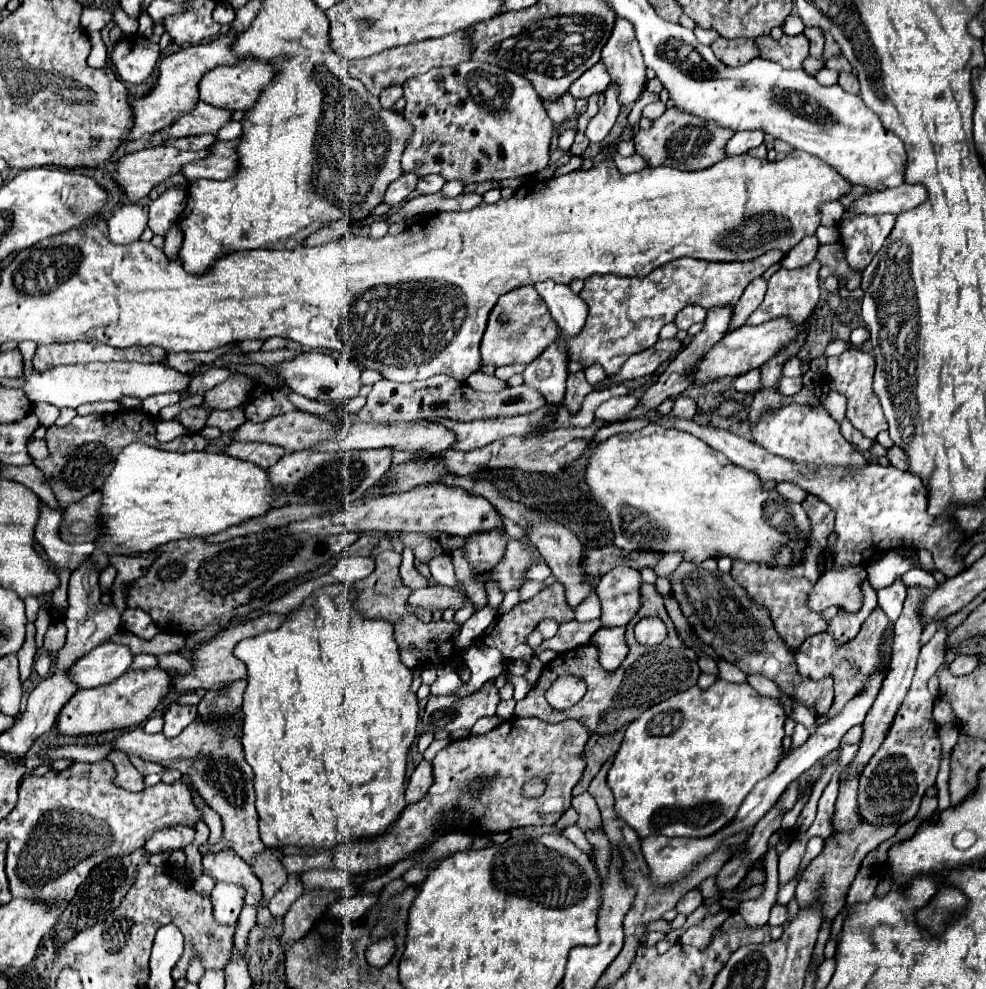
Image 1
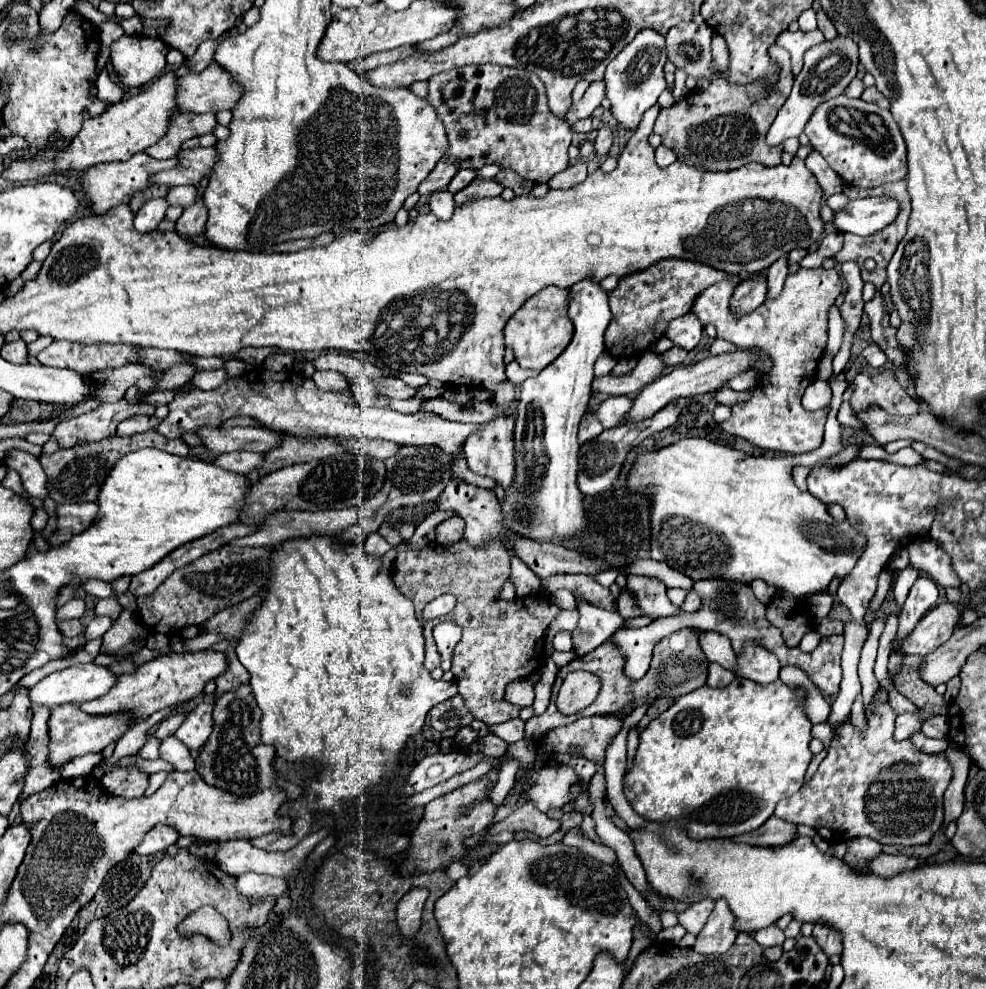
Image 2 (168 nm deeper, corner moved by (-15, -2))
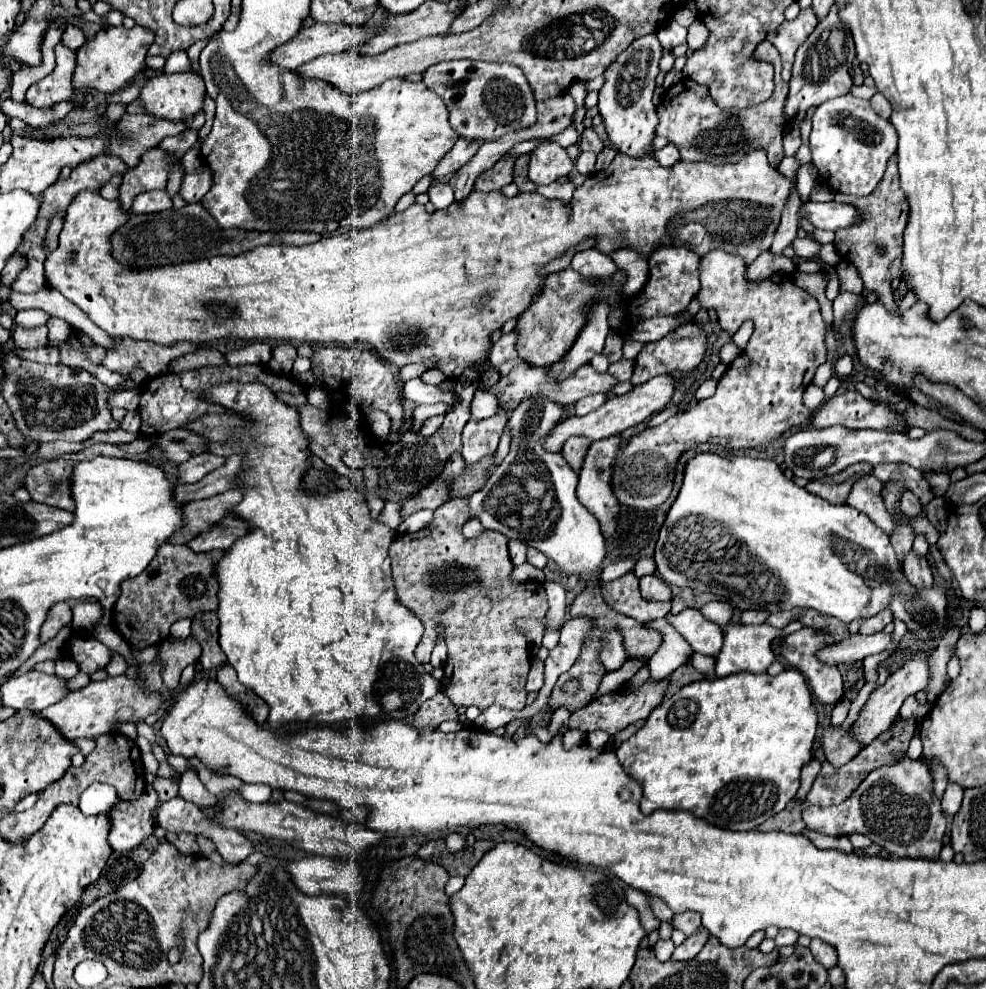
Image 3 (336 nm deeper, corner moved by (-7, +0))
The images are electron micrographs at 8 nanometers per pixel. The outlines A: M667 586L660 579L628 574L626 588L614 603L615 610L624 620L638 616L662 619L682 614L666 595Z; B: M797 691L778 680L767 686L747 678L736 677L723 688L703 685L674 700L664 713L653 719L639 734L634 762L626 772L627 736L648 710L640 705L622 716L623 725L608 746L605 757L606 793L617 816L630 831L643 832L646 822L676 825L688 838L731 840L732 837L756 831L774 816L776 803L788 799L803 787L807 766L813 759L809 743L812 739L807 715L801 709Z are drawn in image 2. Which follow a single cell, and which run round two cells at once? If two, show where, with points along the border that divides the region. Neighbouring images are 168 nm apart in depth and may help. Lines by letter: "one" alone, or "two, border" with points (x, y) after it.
A: two, border (626, 588), (633, 600), (634, 606), (642, 615)
B: two, border (626, 772), (623, 776), (622, 785), (624, 797), (629, 805), (646, 821)

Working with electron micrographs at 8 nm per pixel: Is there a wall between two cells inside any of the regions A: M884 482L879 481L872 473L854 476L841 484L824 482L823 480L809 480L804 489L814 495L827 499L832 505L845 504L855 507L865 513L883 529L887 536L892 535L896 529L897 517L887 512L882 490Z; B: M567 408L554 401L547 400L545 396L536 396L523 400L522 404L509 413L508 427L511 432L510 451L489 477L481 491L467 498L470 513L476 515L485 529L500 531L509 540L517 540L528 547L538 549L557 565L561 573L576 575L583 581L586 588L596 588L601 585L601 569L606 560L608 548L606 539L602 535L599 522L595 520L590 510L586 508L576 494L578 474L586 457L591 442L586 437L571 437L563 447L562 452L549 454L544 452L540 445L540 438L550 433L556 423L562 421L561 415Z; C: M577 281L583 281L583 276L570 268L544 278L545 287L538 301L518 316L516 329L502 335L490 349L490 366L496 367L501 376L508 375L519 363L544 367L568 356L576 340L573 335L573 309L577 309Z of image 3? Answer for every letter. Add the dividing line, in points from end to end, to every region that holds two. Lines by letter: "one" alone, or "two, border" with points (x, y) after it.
A: two, border (859, 476), (852, 483), (843, 501), (844, 503)
B: two, border (562, 452), (564, 461), (577, 474)
C: two, border (515, 329), (517, 334), (516, 350), (524, 361)

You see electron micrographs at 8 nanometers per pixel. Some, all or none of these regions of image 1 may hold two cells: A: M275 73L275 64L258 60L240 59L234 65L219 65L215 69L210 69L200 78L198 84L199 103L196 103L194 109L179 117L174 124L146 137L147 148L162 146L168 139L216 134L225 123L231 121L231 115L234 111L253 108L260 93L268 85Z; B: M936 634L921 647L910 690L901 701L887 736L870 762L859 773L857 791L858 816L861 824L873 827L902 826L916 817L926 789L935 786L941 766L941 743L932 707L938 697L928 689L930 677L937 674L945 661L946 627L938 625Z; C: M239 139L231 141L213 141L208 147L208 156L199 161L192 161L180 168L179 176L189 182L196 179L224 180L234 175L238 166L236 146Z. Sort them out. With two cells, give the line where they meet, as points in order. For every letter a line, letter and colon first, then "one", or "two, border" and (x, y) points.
A: two, border (199, 101), (201, 100), (232, 112)
B: one
C: one

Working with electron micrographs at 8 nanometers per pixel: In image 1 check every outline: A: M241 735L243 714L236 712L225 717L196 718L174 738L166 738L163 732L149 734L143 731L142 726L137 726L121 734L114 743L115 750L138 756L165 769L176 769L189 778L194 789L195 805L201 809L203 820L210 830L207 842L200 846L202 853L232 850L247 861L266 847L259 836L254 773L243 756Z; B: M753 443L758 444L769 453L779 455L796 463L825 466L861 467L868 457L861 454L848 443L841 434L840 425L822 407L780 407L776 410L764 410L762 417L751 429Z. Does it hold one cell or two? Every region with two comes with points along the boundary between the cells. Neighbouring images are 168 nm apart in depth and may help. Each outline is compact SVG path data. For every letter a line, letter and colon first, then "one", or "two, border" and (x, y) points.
A: two, border (194, 791), (221, 819), (221, 836), (206, 852)
B: one

